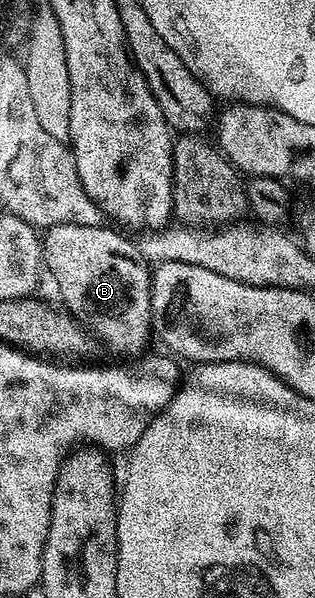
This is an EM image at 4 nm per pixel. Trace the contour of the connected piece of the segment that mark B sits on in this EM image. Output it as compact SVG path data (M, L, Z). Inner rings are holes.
M62 223L42 233L42 265L52 272L52 281L60 292L63 308L71 313L101 346L104 345L120 359L136 359L145 352L148 336L153 336L154 328L151 309L150 269L141 260L140 246L135 240L123 237L115 228L104 225L82 227L74 223Z

